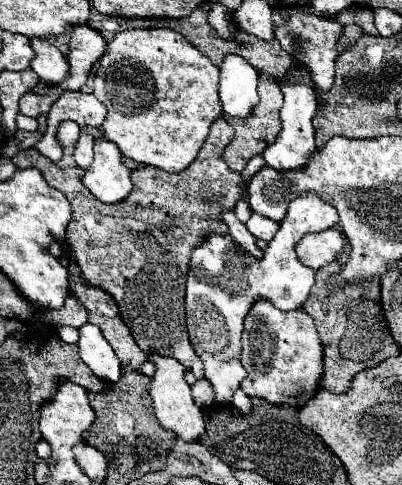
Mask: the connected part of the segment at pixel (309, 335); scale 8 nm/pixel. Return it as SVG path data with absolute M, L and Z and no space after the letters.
M259 299L245 317L243 353L241 363L247 369L247 377L241 389L249 397L259 397L275 405L305 405L319 389L323 347L317 335L313 319L303 311L279 311L269 301Z

